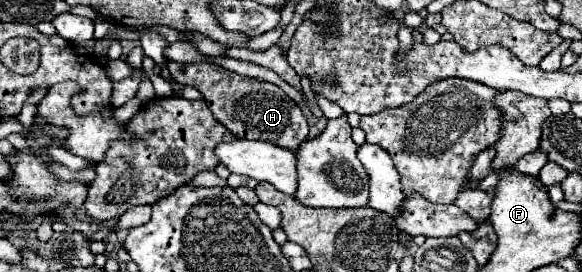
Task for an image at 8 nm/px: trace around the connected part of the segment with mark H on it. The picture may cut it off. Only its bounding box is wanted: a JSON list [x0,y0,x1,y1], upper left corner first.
[167,62,309,150]

